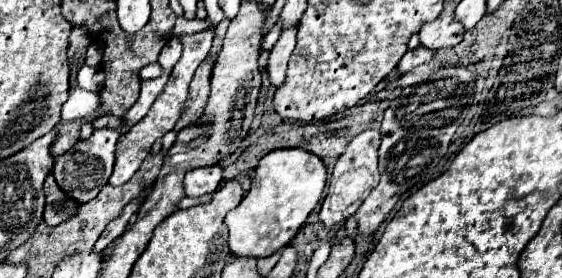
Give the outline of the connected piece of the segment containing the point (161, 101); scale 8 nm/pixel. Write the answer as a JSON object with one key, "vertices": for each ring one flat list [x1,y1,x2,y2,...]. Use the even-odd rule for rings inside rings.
{"vertices":[[214,27,212,29,206,29,206,31,200,31,196,35,188,35,188,37,180,37,180,43,186,47,180,61,176,63,166,87,162,89,162,93,156,97,156,101,152,103,148,115,136,123,124,137,120,137,118,145,116,145,116,165,114,165,114,173,110,177,110,185,124,185,140,167,140,163,146,159,146,155,150,153,152,145,156,139,160,139,162,135,166,135,168,131,174,129,176,121,182,117,184,113,184,105,186,105,186,99,188,99,188,89,190,89,190,81,194,77,194,71,208,55,210,47,212,47,212,39,214,39],[196,45,202,45,202,47,196,47],[194,49,202,49,202,51,194,51]]}

